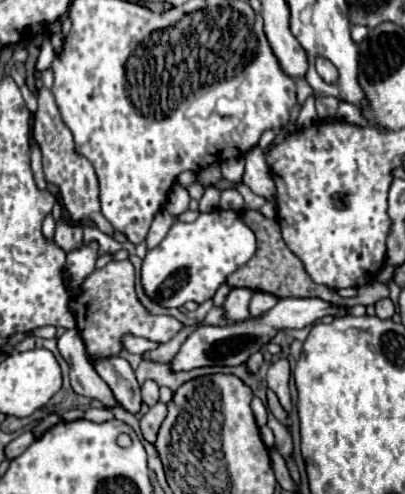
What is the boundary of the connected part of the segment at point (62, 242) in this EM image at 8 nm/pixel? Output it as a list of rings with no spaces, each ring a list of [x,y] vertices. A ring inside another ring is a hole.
[[[62,219],[56,225],[54,241],[56,241],[56,245],[60,245],[60,249],[64,249],[64,253],[76,251],[76,249],[80,249],[80,245],[84,245],[84,241],[82,241],[82,227],[80,225],[70,225],[70,221]]]

